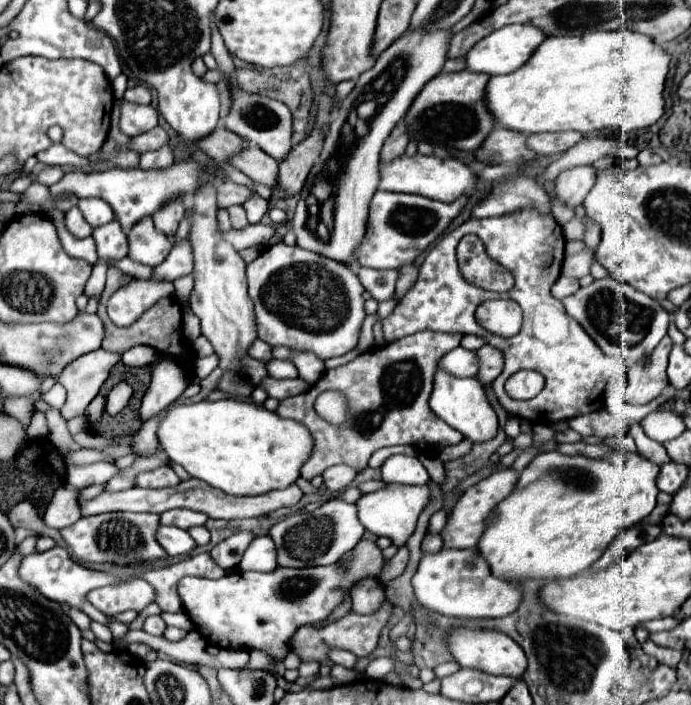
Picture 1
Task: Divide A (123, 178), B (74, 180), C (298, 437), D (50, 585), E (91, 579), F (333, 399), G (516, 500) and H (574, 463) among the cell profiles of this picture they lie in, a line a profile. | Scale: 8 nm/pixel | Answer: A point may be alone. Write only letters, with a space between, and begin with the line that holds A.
A B
C
D E
F
G H

